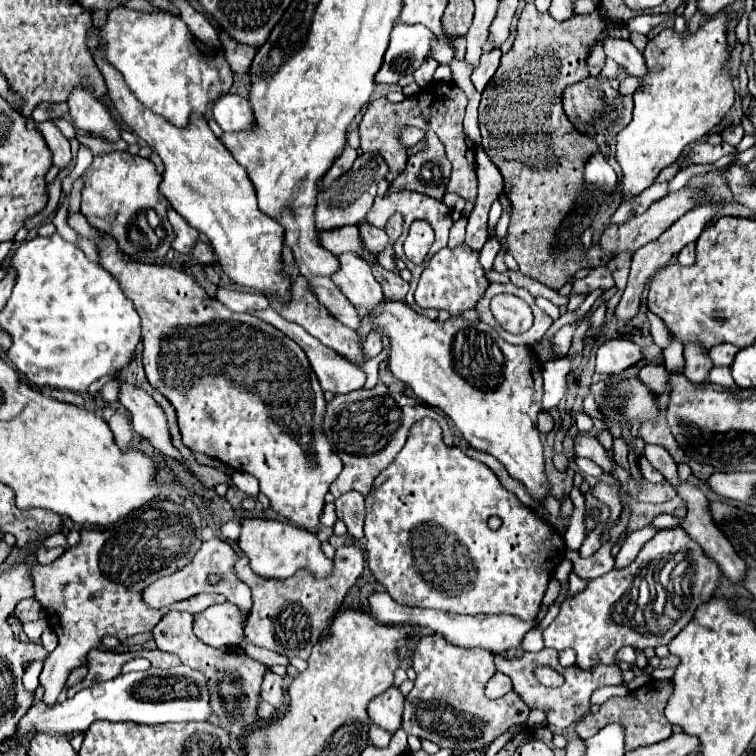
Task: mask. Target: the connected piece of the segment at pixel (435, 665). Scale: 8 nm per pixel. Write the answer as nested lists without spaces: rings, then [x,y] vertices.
[[[425,635],[409,651],[411,665],[417,673],[415,687],[405,697],[401,727],[409,735],[429,739],[439,747],[449,747],[455,753],[487,747],[495,737],[509,727],[525,723],[529,707],[517,693],[507,693],[499,699],[485,697],[485,685],[495,673],[493,655],[483,649],[461,649],[449,645],[441,635]]]

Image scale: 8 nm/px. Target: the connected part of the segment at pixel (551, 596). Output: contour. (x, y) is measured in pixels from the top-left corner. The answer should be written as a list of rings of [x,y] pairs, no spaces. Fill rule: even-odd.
[[[551,577],[547,587],[547,591],[542,600],[542,604],[547,607],[550,606],[558,597],[560,590],[561,583],[554,577]]]

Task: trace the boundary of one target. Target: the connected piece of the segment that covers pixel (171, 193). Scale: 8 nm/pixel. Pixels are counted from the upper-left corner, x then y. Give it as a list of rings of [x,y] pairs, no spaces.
[[[91,27],[91,33],[99,43],[93,51],[93,61],[107,83],[107,95],[113,101],[121,121],[151,149],[155,149],[165,163],[163,181],[159,185],[161,195],[181,217],[185,217],[185,221],[189,221],[189,225],[209,237],[223,271],[235,283],[261,289],[267,297],[277,295],[281,297],[281,301],[287,301],[291,283],[283,273],[281,263],[283,227],[259,211],[255,189],[247,177],[247,171],[213,135],[203,115],[191,113],[187,127],[177,127],[165,117],[159,117],[157,113],[141,105],[125,85],[121,73],[107,63],[105,45],[99,39],[101,27]]]

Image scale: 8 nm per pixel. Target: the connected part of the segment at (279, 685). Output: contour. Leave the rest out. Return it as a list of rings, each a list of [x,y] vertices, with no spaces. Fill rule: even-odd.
[[[271,669],[265,673],[263,683],[261,683],[261,697],[269,701],[275,709],[285,707],[285,691],[283,691],[283,677],[275,675]]]

